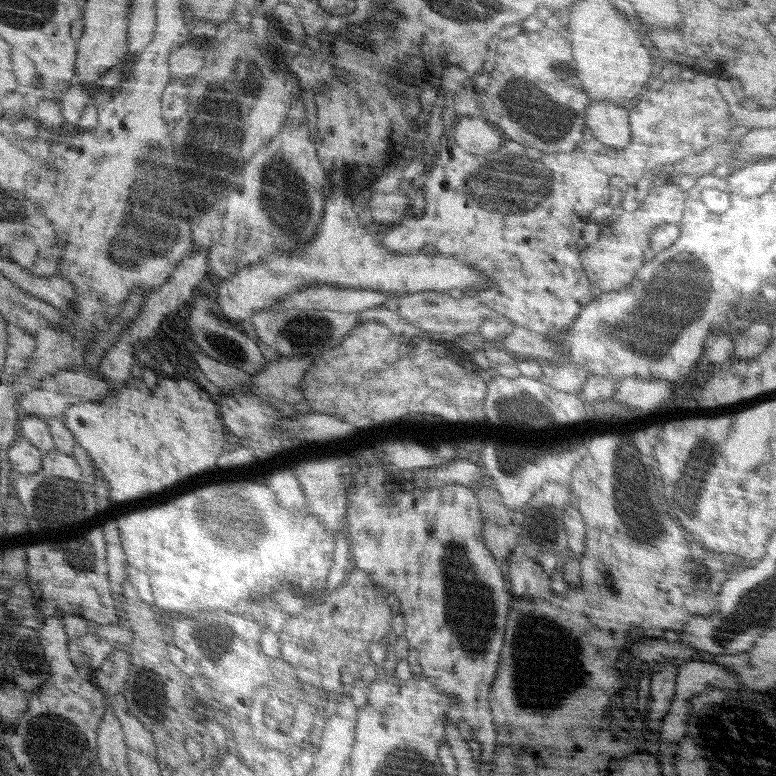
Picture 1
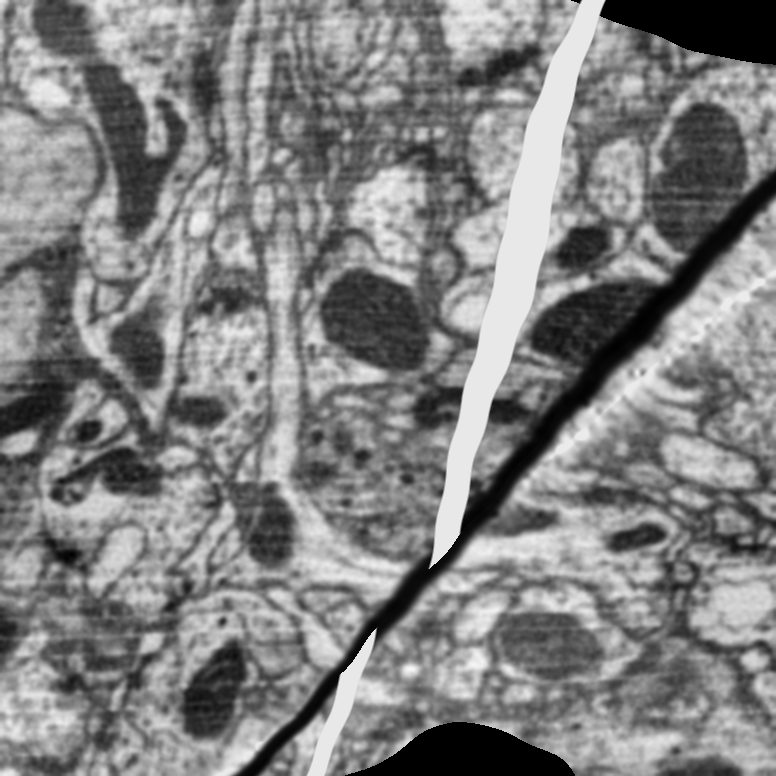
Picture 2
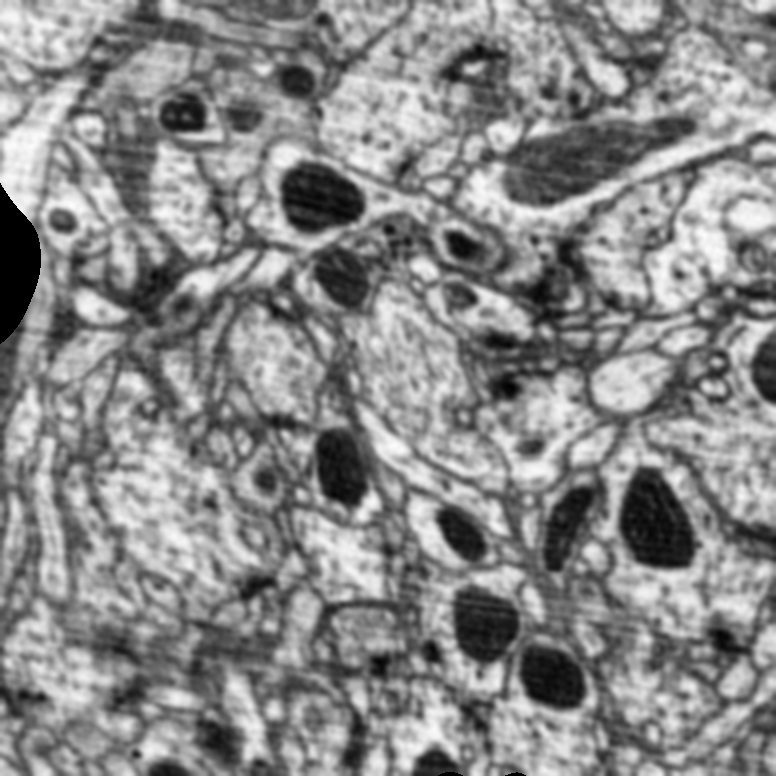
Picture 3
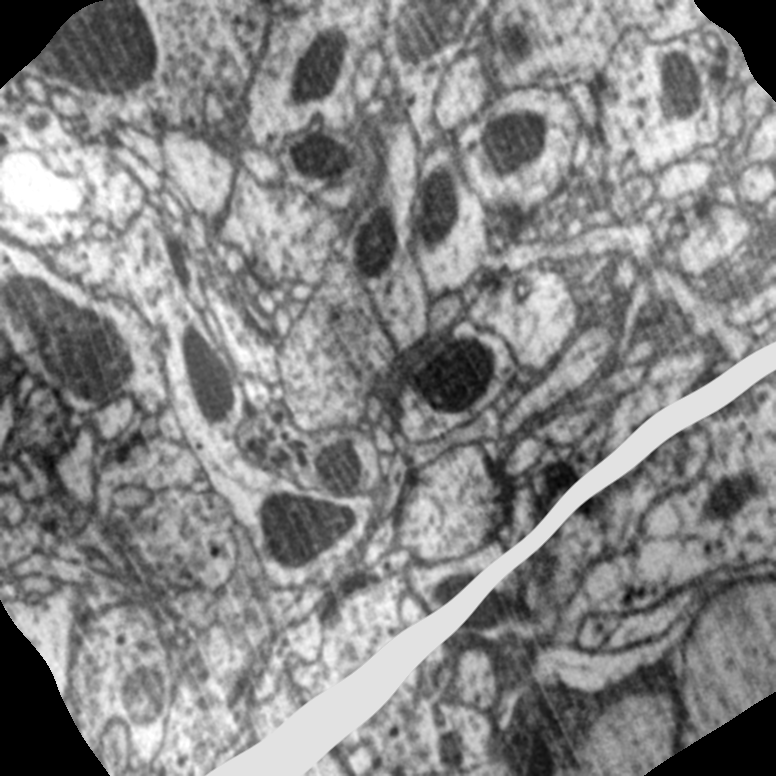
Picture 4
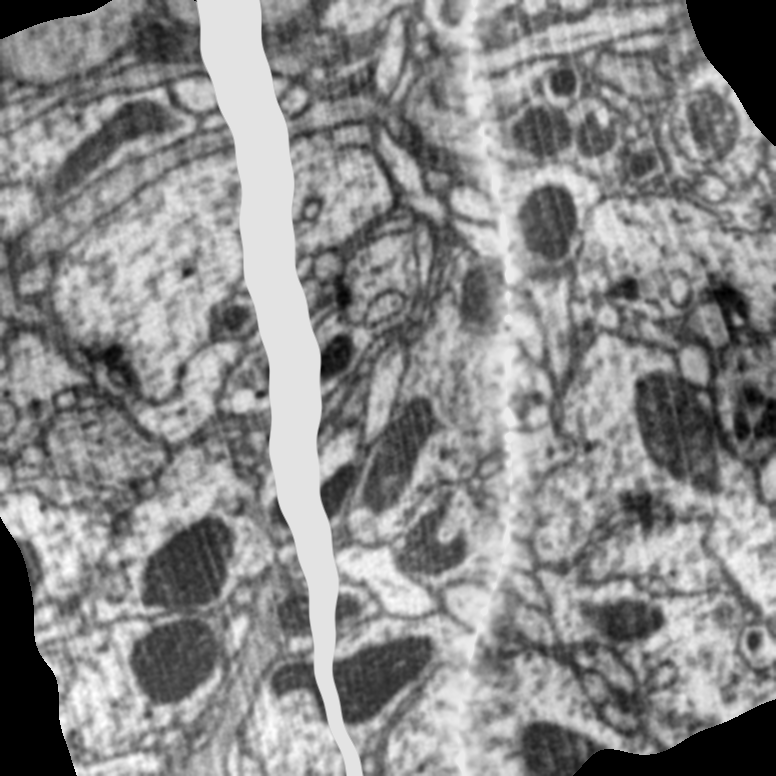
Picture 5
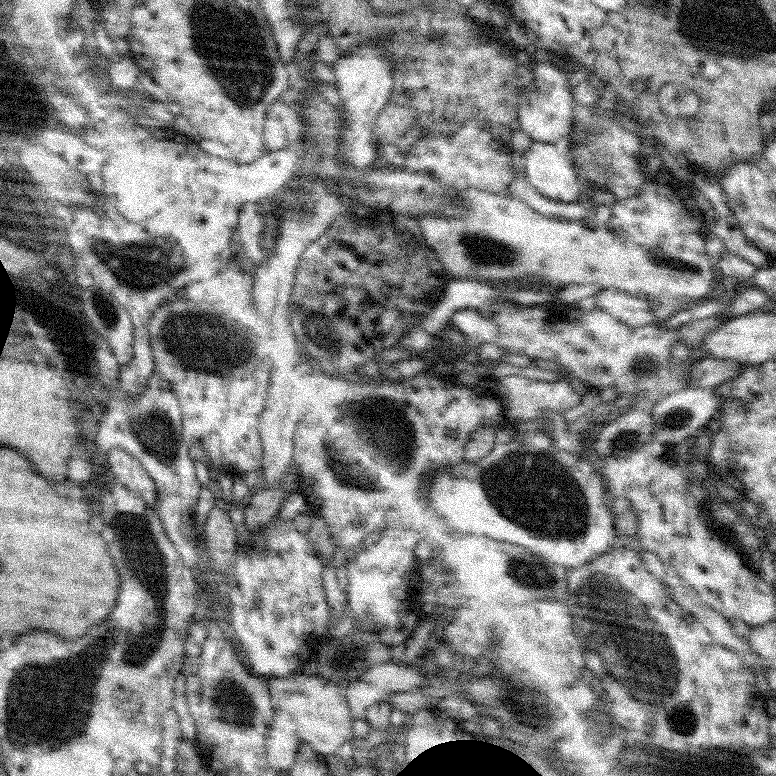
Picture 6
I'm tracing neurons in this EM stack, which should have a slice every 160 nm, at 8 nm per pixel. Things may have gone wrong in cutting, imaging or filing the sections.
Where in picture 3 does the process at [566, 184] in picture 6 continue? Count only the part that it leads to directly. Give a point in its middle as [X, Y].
[505, 133]

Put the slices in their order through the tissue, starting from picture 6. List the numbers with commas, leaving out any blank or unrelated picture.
6, 2, 4, 3, 5, 1

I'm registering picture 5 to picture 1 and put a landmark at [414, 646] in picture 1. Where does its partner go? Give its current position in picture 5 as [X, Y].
[130, 521]

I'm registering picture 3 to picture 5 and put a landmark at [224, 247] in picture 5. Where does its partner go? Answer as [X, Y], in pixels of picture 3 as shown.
[185, 456]

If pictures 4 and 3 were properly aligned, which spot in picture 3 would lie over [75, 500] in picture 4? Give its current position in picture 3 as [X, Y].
[474, 70]

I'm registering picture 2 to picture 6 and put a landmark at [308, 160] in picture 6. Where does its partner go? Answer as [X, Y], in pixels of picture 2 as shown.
[294, 599]

